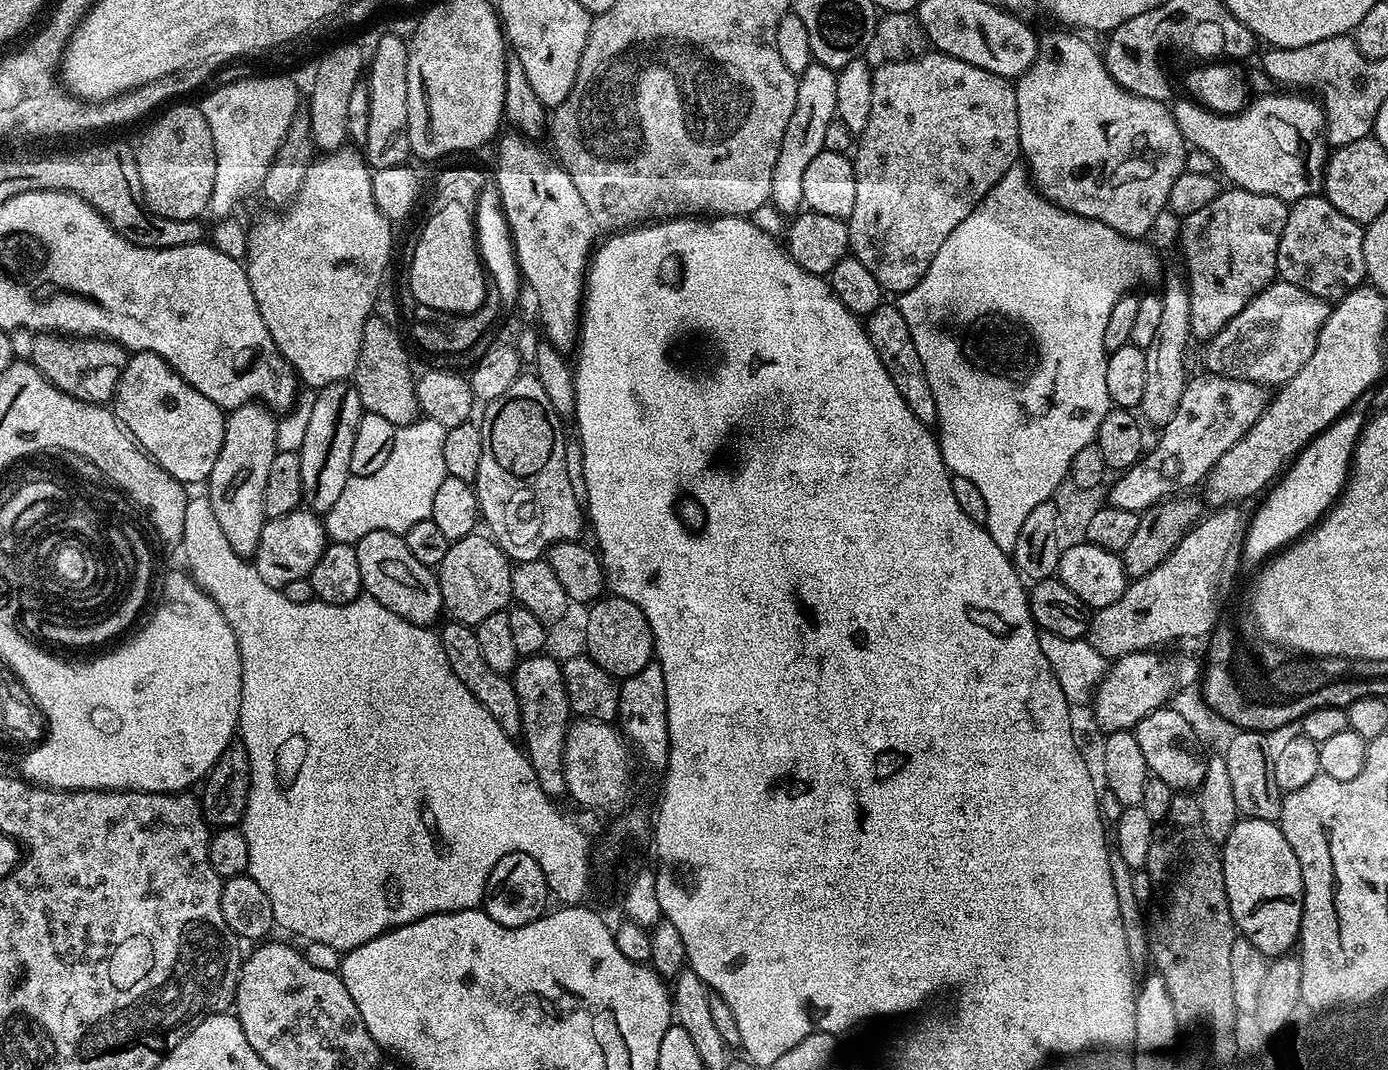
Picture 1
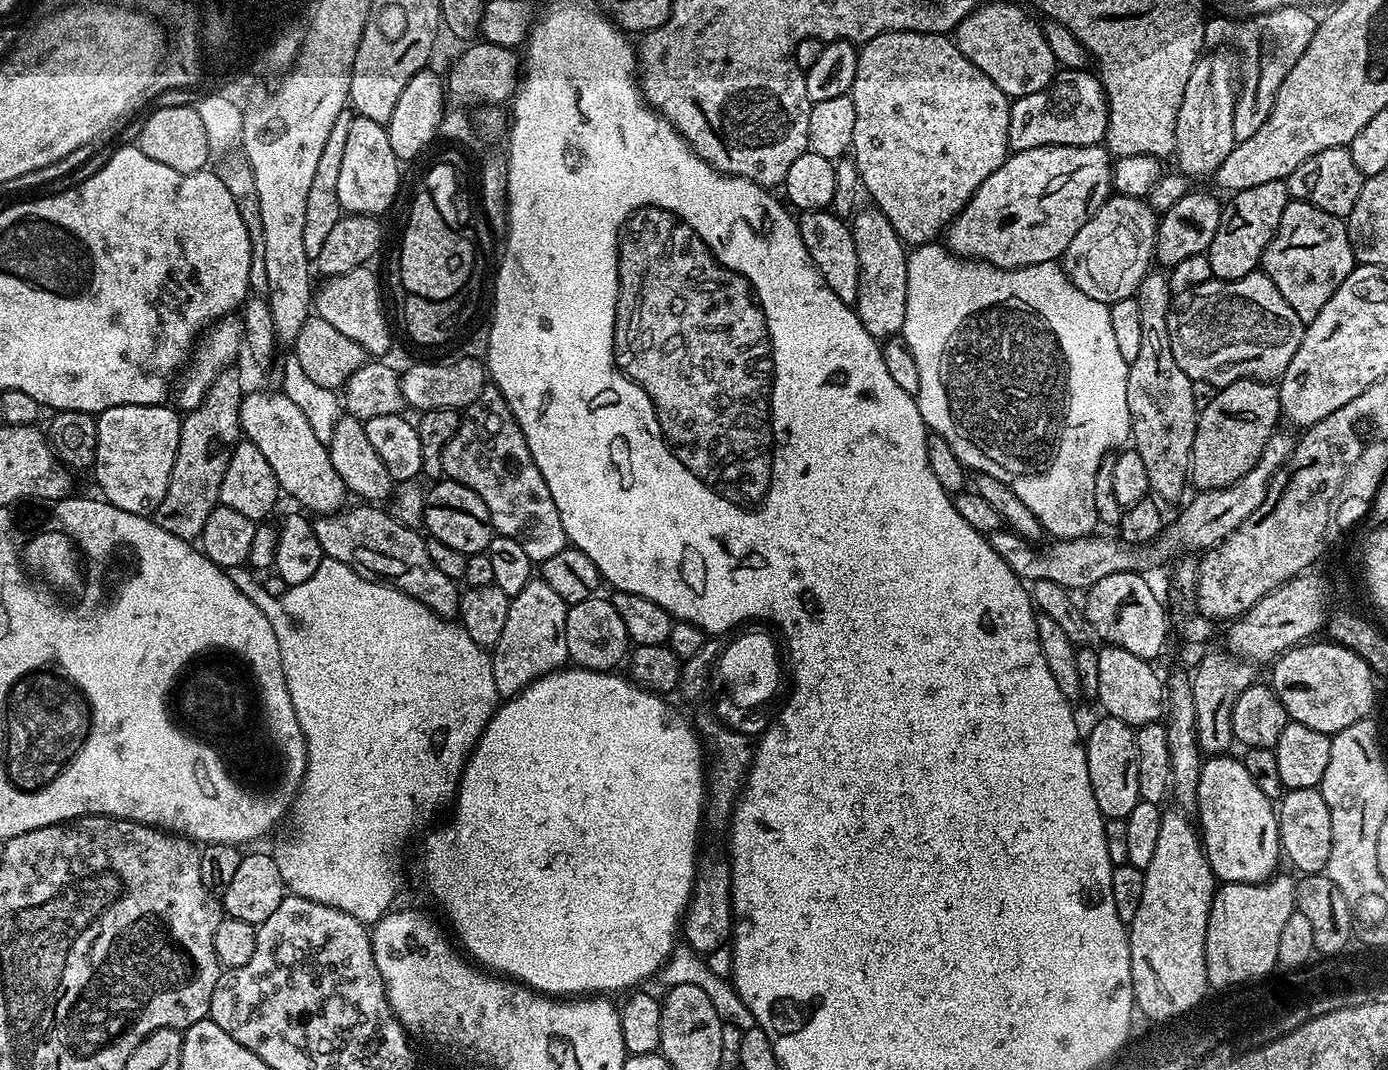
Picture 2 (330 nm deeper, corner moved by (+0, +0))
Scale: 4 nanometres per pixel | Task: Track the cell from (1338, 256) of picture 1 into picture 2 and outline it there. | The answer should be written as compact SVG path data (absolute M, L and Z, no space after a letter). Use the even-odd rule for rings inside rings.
M1289 199L1286 210L1282 210L1282 222L1274 238L1266 246L1260 259L1260 268L1278 286L1278 294L1290 302L1294 314L1307 326L1318 318L1318 310L1330 302L1334 290L1346 282L1353 268L1357 267L1356 255L1350 246L1347 223L1307 200Z

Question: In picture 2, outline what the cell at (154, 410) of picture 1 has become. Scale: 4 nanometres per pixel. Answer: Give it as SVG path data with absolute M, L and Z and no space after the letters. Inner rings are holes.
M131 404L130 406L114 406L110 410L99 413L98 446L96 447L96 484L100 487L99 495L108 500L118 510L126 510L130 514L148 516L155 513L158 502L166 495L166 486L170 486L170 470L174 470L174 458L178 454L178 438L180 437L181 413L175 407L168 408L163 404Z

